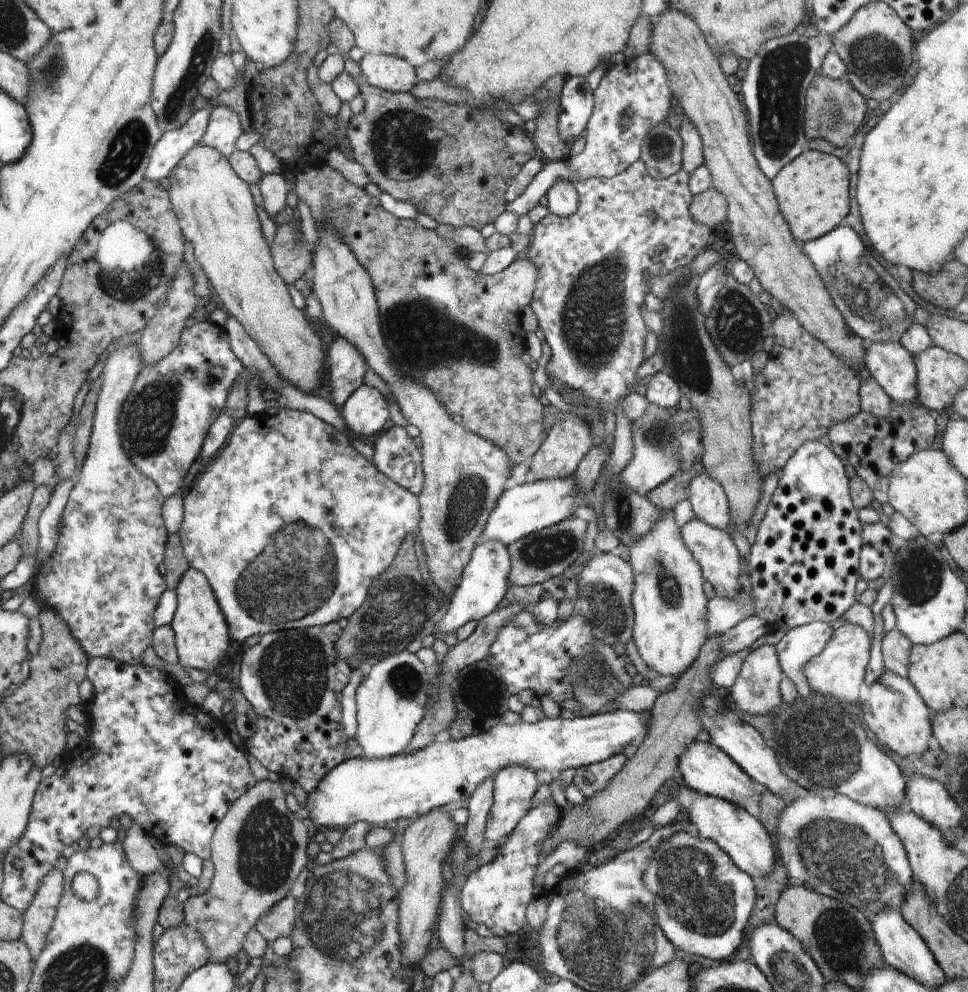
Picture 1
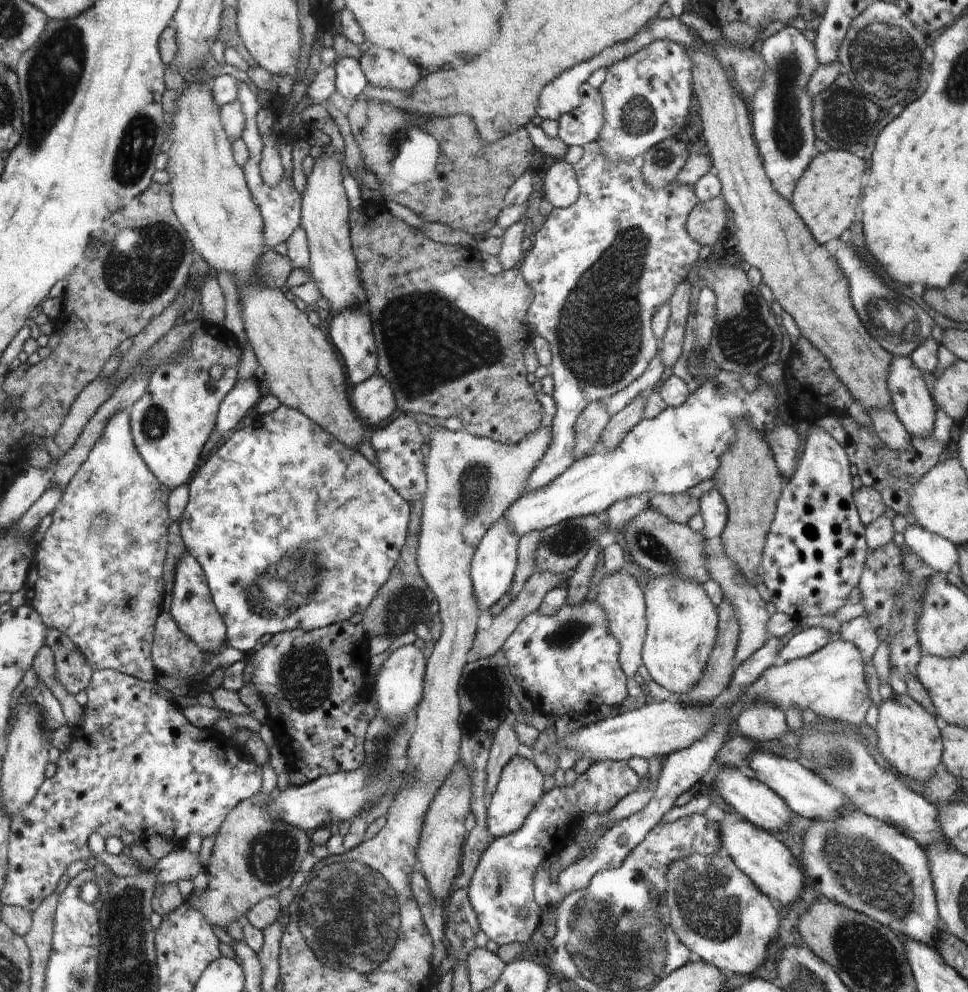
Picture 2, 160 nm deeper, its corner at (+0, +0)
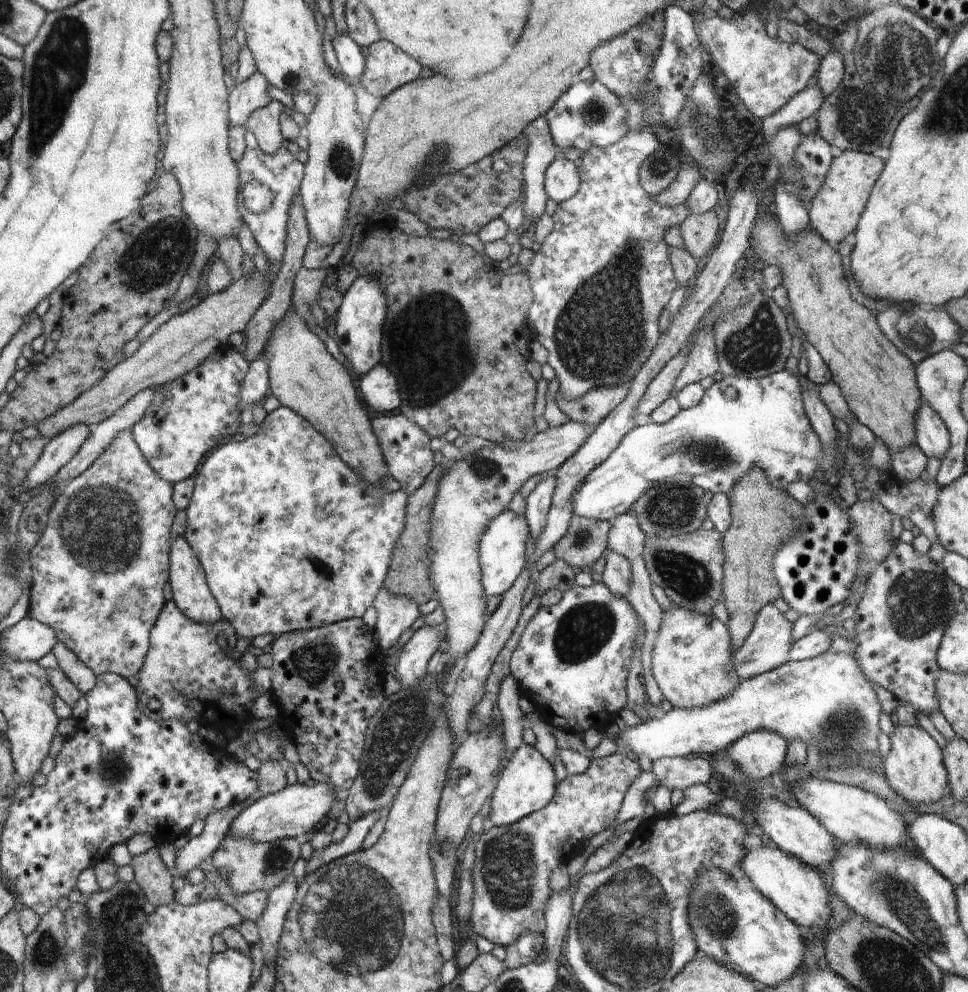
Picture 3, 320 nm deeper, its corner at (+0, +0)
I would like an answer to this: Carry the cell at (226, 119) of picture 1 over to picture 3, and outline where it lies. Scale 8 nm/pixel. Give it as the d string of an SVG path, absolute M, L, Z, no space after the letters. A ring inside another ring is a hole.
M256 71L251 77L239 82L230 92L230 122L245 127L246 119L253 110L265 107L272 99L268 92L267 78Z

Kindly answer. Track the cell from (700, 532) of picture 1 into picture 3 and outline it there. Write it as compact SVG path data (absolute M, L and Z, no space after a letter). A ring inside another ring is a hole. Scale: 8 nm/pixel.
M772 604L760 610L752 632L746 637L742 646L734 652L735 671L740 680L761 675L790 662L789 652L795 641L793 640L792 625L785 614Z

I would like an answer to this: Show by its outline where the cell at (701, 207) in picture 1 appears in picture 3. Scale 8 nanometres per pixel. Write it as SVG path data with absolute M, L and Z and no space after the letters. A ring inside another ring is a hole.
M714 209L696 214L690 213L680 224L685 249L697 260L703 261L718 238L718 217Z

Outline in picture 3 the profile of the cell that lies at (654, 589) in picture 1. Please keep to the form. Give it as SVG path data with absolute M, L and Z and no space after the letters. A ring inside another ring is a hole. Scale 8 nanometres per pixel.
M675 605L663 612L661 627L651 655L651 671L659 689L664 698L679 709L692 709L721 701L724 697L729 697L740 682L735 671L734 652L728 627L713 614L703 615Z

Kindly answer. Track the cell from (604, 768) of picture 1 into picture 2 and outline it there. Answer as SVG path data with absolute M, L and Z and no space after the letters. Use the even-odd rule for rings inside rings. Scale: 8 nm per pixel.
M610 759L594 761L584 773L580 773L572 784L563 787L555 786L549 792L542 795L542 798L529 812L524 824L513 833L492 838L490 844L485 848L480 857L478 866L472 875L467 888L467 895L472 908L476 913L481 931L494 940L496 944L507 945L510 943L527 943L531 940L532 934L540 926L541 910L534 896L534 883L536 870L540 868L543 859L556 849L557 838L562 834L562 828L566 824L566 830L571 830L572 825L580 823L590 815L607 815L614 810L614 806L621 798L639 790L641 776L639 776L627 763L627 761L613 761ZM521 908L528 908L529 914L525 920L518 916Z

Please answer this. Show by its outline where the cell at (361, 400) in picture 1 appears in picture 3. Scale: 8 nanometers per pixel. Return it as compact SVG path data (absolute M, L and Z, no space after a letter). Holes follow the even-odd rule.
M378 363L359 380L363 398L372 410L376 410L376 414L381 412L389 414L401 406L400 385L397 383L397 377L385 364Z

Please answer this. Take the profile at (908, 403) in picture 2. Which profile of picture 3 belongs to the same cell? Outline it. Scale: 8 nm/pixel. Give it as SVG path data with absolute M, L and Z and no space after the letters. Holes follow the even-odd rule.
M921 398L923 402L915 418L915 440L921 451L928 457L934 456L938 460L942 460L948 449L951 447L951 438L945 422L927 405L927 402Z

